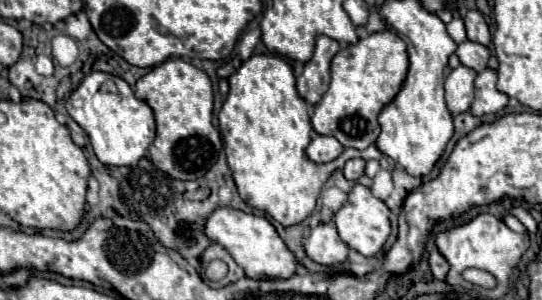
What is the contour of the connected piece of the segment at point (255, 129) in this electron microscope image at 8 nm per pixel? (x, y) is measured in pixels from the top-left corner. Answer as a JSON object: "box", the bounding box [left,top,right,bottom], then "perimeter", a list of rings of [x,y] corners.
{"box":[219,55,382,225],"perimeter":[[[251,55],[229,77],[229,95],[219,113],[219,127],[223,131],[229,169],[233,171],[235,185],[237,185],[237,191],[243,197],[243,201],[247,205],[251,205],[253,209],[261,209],[261,211],[269,213],[281,225],[295,225],[295,223],[303,221],[315,209],[319,191],[325,185],[325,181],[331,177],[333,171],[342,170],[349,159],[361,157],[367,161],[369,159],[379,160],[382,157],[382,153],[373,144],[362,151],[353,148],[346,149],[335,161],[329,163],[311,161],[305,153],[305,149],[311,141],[309,111],[311,111],[309,103],[303,97],[299,97],[299,93],[297,93],[293,69],[283,57]]]}

